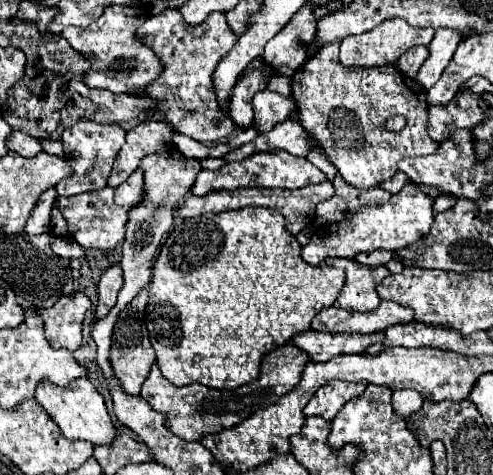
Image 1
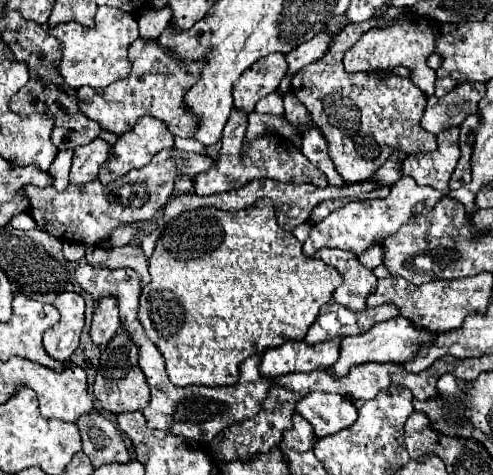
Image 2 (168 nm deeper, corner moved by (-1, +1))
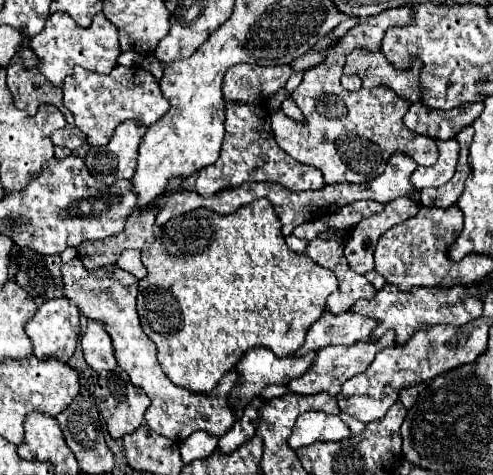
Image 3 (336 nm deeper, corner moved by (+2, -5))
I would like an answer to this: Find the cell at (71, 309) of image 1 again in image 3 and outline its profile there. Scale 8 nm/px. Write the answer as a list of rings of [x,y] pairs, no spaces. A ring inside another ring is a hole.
[[[67,298],[43,302],[25,326],[25,334],[33,342],[37,358],[59,358],[67,362],[77,346],[79,310]]]

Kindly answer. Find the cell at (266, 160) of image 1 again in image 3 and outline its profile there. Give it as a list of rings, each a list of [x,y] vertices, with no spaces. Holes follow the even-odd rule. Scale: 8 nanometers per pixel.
[[[225,102],[225,138],[221,154],[215,164],[203,168],[197,174],[197,192],[201,196],[213,196],[219,190],[239,186],[243,182],[275,182],[293,192],[319,190],[325,186],[321,170],[295,162],[287,152],[283,152],[271,134],[271,110],[259,104],[245,102]]]

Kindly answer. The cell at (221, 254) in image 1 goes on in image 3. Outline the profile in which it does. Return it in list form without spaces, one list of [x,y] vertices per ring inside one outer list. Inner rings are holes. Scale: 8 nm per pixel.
[[[257,198],[251,204],[239,208],[237,212],[233,212],[229,216],[219,216],[217,212],[211,212],[207,208],[199,208],[197,218],[193,216],[193,218],[181,220],[181,216],[177,216],[173,224],[167,224],[161,228],[161,232],[157,234],[155,242],[149,248],[141,250],[141,262],[147,268],[147,276],[143,280],[139,280],[139,296],[137,296],[137,312],[141,318],[143,332],[157,344],[157,356],[159,356],[159,364],[161,364],[165,376],[173,384],[185,386],[187,390],[193,390],[193,392],[211,392],[215,388],[215,384],[219,382],[219,378],[223,374],[231,372],[249,348],[265,346],[271,352],[275,352],[275,356],[281,356],[281,358],[293,354],[303,344],[309,326],[325,312],[327,296],[337,290],[337,278],[331,270],[321,268],[307,254],[295,254],[293,250],[287,248],[285,238],[281,234],[281,222],[267,198]]]

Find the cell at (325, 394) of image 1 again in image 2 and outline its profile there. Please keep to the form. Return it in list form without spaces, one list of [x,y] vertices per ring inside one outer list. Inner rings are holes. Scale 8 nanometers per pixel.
[[[312,392],[310,396],[304,396],[298,402],[296,412],[302,414],[314,426],[314,434],[318,438],[348,428],[356,422],[358,416],[354,400],[322,392]]]

